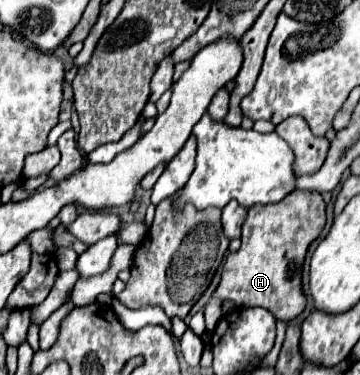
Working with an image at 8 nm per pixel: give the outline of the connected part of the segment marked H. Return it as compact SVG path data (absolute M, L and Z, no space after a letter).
M294 190L276 204L256 205L248 210L242 226L242 246L238 252L228 254L222 266L220 286L206 306L206 330L212 332L220 318L220 302L230 300L236 306L262 306L268 308L278 320L296 318L306 298L302 294L302 262L308 246L320 236L326 224L326 204L320 192Z

